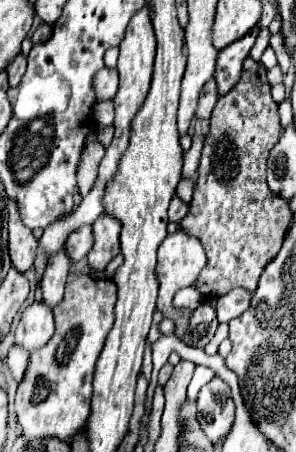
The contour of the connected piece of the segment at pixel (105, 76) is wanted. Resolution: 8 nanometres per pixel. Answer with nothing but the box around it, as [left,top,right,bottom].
[94,69,119,101]

